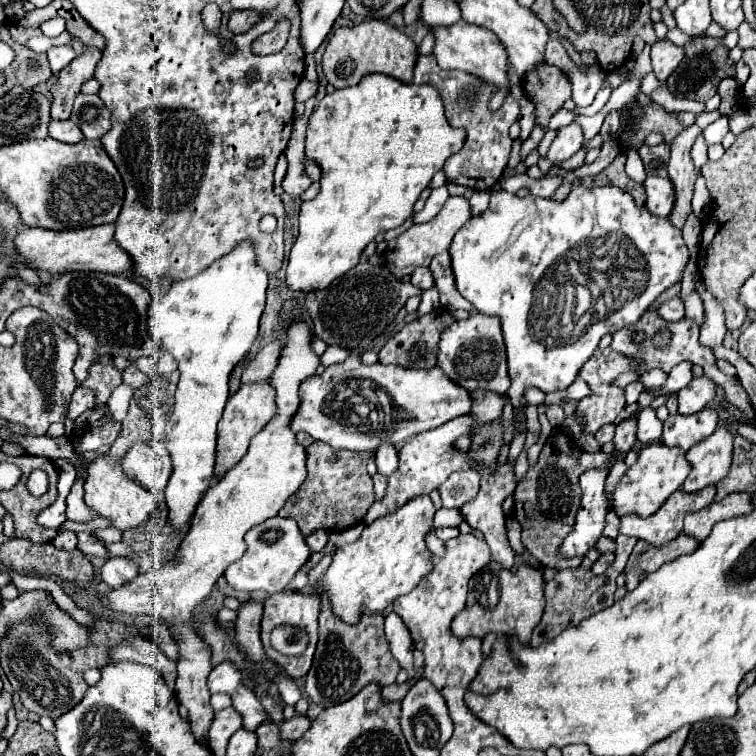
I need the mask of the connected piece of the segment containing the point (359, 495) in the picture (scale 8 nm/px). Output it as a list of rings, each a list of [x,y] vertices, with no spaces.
[[[312,442],[306,448],[308,454],[308,476],[302,486],[288,498],[286,506],[278,512],[278,516],[294,518],[302,530],[302,534],[312,534],[314,530],[326,532],[342,532],[360,524],[374,502],[374,486],[372,478],[366,472],[368,460],[374,452],[352,452],[352,450],[332,450],[324,442]]]

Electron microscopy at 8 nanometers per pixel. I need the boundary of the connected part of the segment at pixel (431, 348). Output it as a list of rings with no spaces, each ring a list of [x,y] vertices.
[[[438,308],[430,314],[424,314],[412,322],[408,322],[400,332],[396,332],[380,350],[380,362],[382,364],[394,364],[394,366],[404,366],[404,368],[434,368],[438,364],[438,342],[440,334],[446,326],[450,326],[454,318],[444,310]]]

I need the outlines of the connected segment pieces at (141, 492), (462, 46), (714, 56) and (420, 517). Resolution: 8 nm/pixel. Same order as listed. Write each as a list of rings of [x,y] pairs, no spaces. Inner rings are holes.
[[[98,454],[90,464],[88,464],[88,476],[84,482],[84,502],[94,508],[100,516],[110,518],[114,528],[118,530],[128,530],[138,524],[142,524],[154,510],[156,510],[156,496],[148,494],[138,482],[132,482],[128,474],[124,474],[122,460],[120,462],[108,462],[108,454]]]
[[[464,20],[448,26],[448,28],[434,28],[436,34],[436,46],[434,46],[434,56],[440,64],[440,68],[444,70],[462,70],[466,74],[472,74],[480,80],[484,80],[486,84],[494,86],[494,94],[488,102],[490,110],[498,110],[502,108],[502,102],[506,102],[506,96],[510,94],[510,80],[508,80],[508,72],[510,72],[510,62],[504,50],[504,44],[500,42],[500,38],[482,26],[476,24],[468,24]]]
[[[698,36],[696,40],[688,42],[684,50],[686,50],[686,60],[668,78],[668,88],[676,98],[690,98],[690,100],[706,102],[708,98],[716,94],[722,78],[734,76],[734,64],[728,60],[728,50],[716,38]]]
[[[428,494],[412,498],[400,510],[380,516],[368,524],[362,536],[344,548],[338,548],[320,586],[306,586],[306,592],[328,592],[334,612],[348,624],[358,622],[364,606],[368,612],[384,612],[396,596],[408,594],[420,578],[432,568],[432,552],[426,546],[426,534],[432,530],[434,504]]]

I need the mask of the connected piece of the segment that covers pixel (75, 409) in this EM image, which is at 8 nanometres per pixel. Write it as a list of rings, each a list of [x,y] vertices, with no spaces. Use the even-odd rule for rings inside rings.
[[[78,386],[78,388],[74,390],[72,402],[70,402],[70,406],[68,406],[68,418],[70,418],[70,420],[76,420],[82,412],[86,412],[86,410],[90,410],[90,408],[94,408],[94,406],[96,406],[96,396],[94,396],[94,392],[88,390],[88,388],[84,388],[84,386]]]

